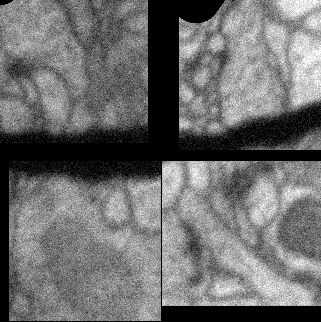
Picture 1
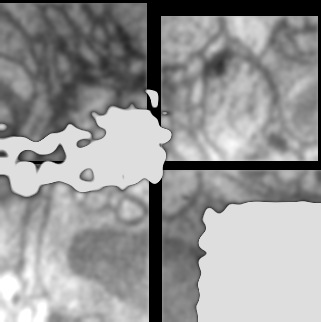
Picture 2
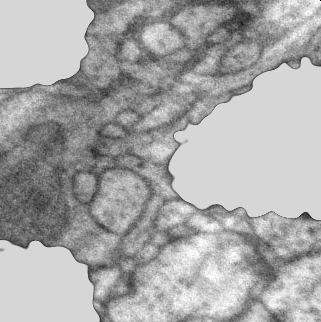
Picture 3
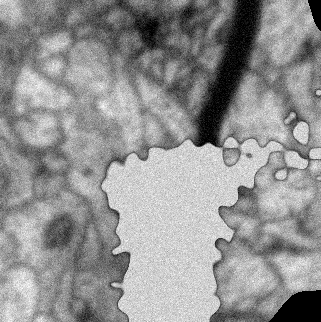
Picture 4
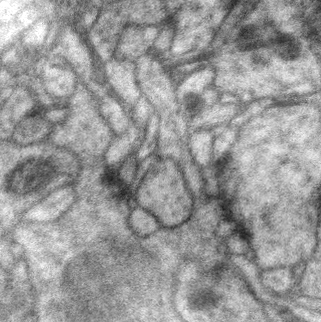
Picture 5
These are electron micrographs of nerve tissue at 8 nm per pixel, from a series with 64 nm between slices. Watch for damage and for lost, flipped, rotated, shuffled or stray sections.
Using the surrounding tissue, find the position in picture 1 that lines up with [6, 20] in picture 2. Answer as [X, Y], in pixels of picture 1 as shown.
[66, 34]

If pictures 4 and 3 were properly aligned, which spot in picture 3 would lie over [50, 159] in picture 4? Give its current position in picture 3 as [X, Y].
[131, 49]

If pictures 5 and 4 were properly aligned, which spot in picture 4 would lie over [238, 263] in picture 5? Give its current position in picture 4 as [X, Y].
[236, 220]

